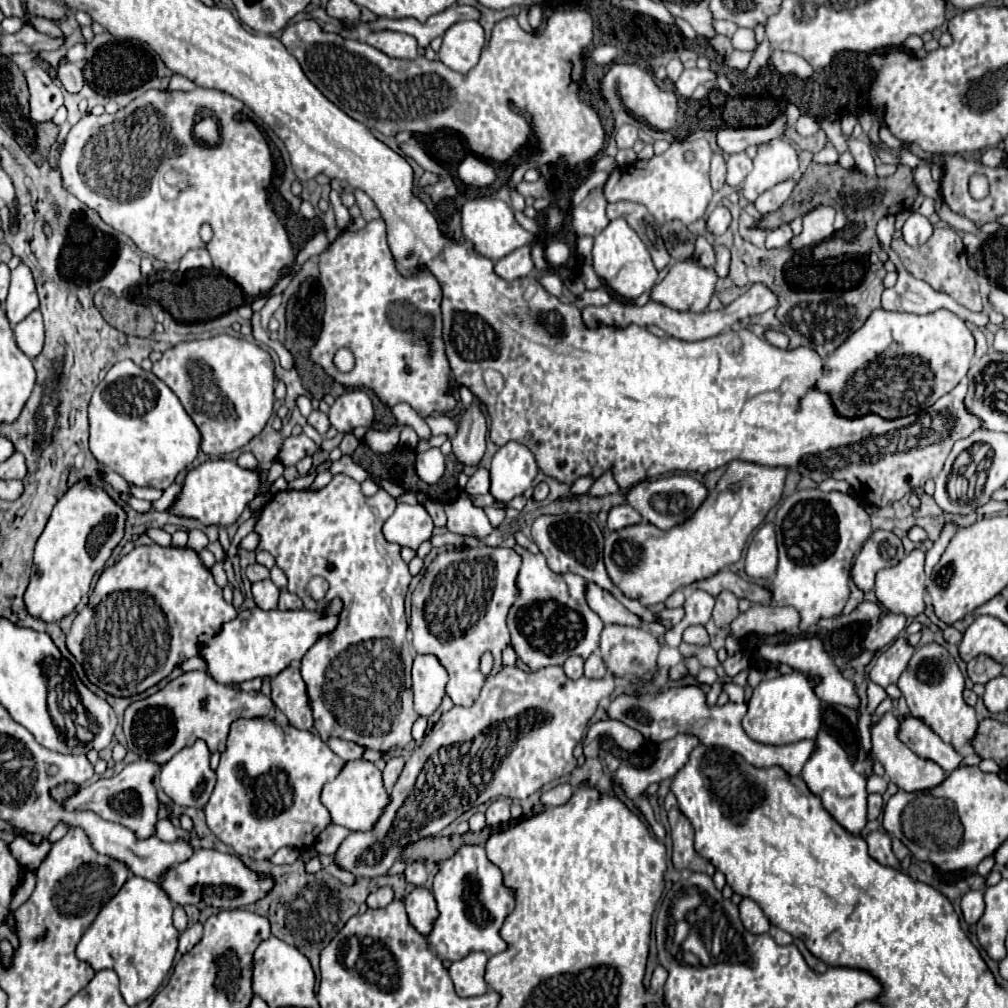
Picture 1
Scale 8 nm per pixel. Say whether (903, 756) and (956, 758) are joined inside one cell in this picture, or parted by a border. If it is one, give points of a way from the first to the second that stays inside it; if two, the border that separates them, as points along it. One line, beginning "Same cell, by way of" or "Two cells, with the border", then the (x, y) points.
Two cells, with the border (901, 722), (898, 734), (899, 739), (915, 755), (918, 755), (918, 758), (937, 763), (946, 774)

